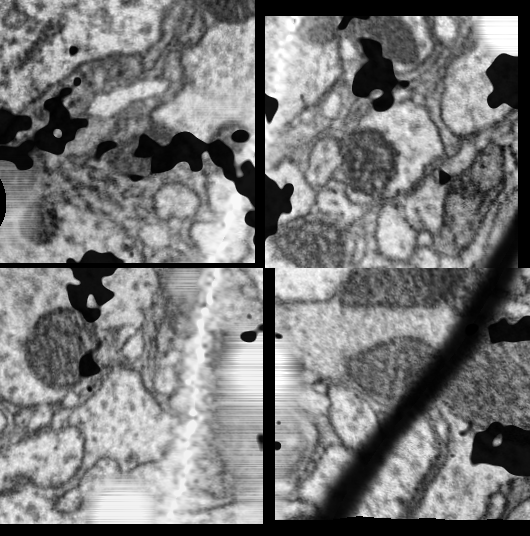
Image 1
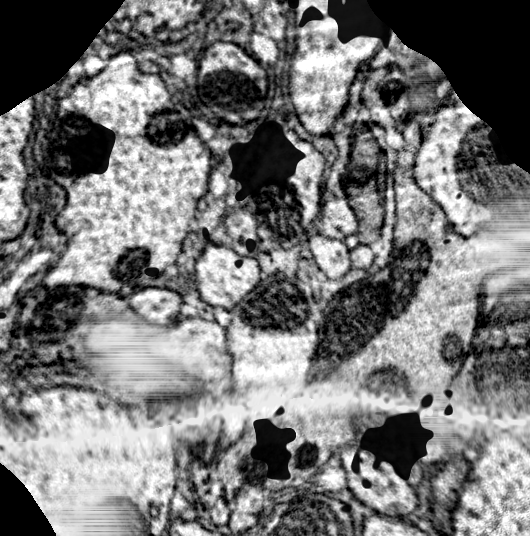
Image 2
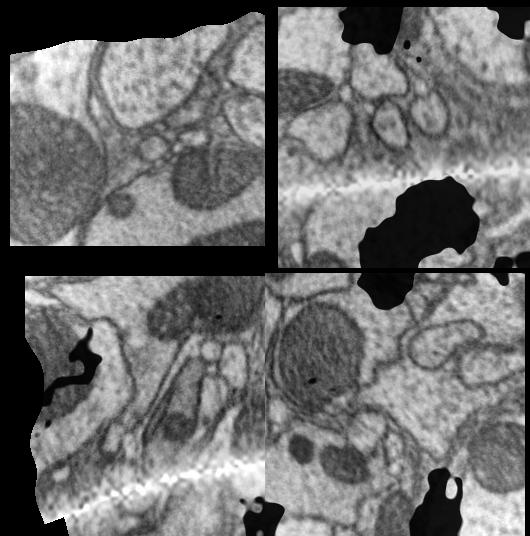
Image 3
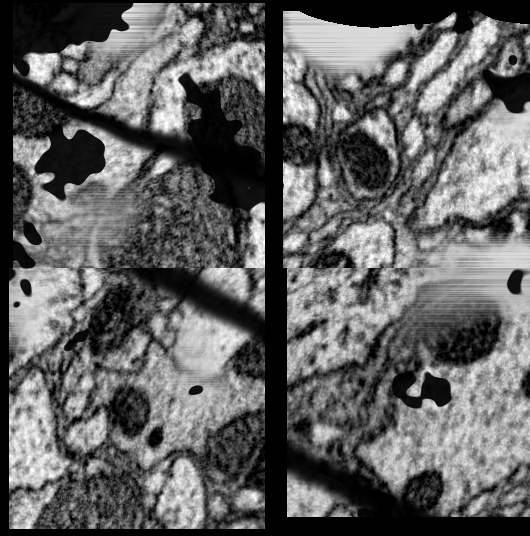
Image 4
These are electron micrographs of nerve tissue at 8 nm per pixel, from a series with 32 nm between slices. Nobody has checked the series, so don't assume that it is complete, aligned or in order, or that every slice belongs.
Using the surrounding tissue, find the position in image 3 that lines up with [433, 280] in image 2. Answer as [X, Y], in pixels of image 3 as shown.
[149, 292]

